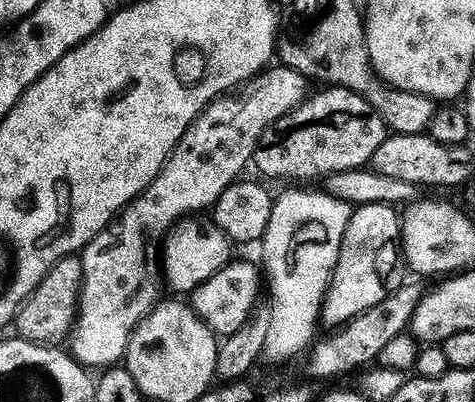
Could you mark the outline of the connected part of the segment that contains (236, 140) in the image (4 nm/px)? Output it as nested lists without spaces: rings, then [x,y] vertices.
[[[272,65],[261,71],[243,89],[227,97],[215,99],[196,118],[194,125],[190,125],[156,180],[129,207],[125,207],[101,235],[94,237],[90,246],[84,248],[82,257],[86,262],[86,272],[82,285],[83,301],[78,307],[78,330],[74,335],[76,344],[70,348],[77,363],[88,369],[107,369],[119,364],[127,356],[134,329],[152,312],[158,302],[156,283],[152,280],[152,246],[155,243],[157,246],[180,220],[215,207],[218,197],[222,197],[222,193],[226,193],[226,189],[237,182],[243,176],[240,174],[255,160],[260,138],[274,124],[297,111],[306,102],[310,95],[308,87],[310,80],[302,73],[283,65]]]

